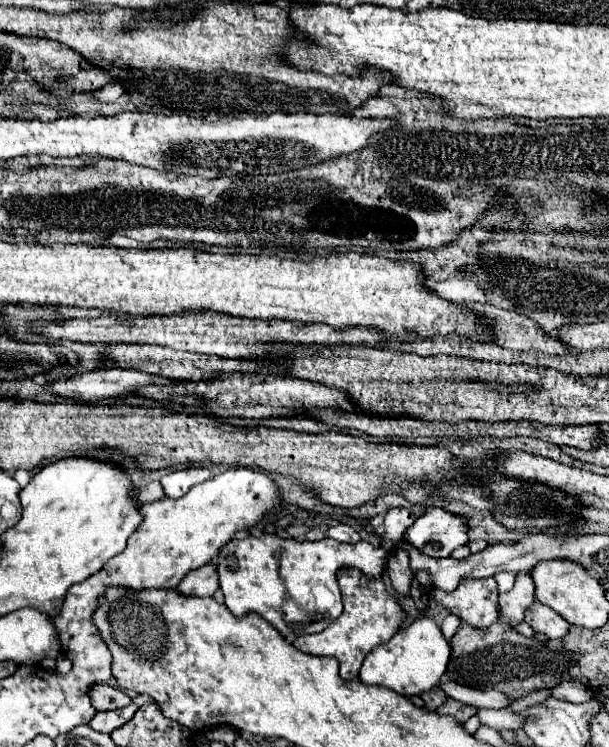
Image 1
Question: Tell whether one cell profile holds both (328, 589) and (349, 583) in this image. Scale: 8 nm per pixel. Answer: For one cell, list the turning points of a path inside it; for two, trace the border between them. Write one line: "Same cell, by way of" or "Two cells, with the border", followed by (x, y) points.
Two cells, with the border (301, 637), (323, 632), (336, 618), (342, 615), (343, 600), (336, 578), (336, 572), (339, 569), (356, 567), (363, 570), (368, 576), (382, 576)

